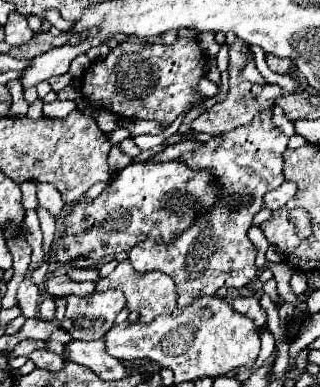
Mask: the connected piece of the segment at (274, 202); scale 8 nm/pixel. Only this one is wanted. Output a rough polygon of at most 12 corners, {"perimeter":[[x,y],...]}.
{"perimeter":[[283,182],[263,196],[265,208],[283,208],[293,198],[295,186]]}

